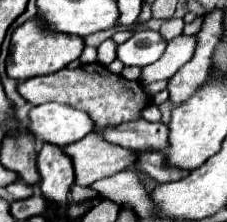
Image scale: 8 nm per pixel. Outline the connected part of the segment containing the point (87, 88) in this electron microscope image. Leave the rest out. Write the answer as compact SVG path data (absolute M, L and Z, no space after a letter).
M101 63L81 65L77 69L61 69L53 75L31 77L19 85L19 93L33 105L57 101L81 109L91 115L91 119L97 123L97 129L107 129L107 127L117 127L121 123L137 121L141 119L141 111L149 105L149 97L139 81L127 81L123 75L111 73Z

